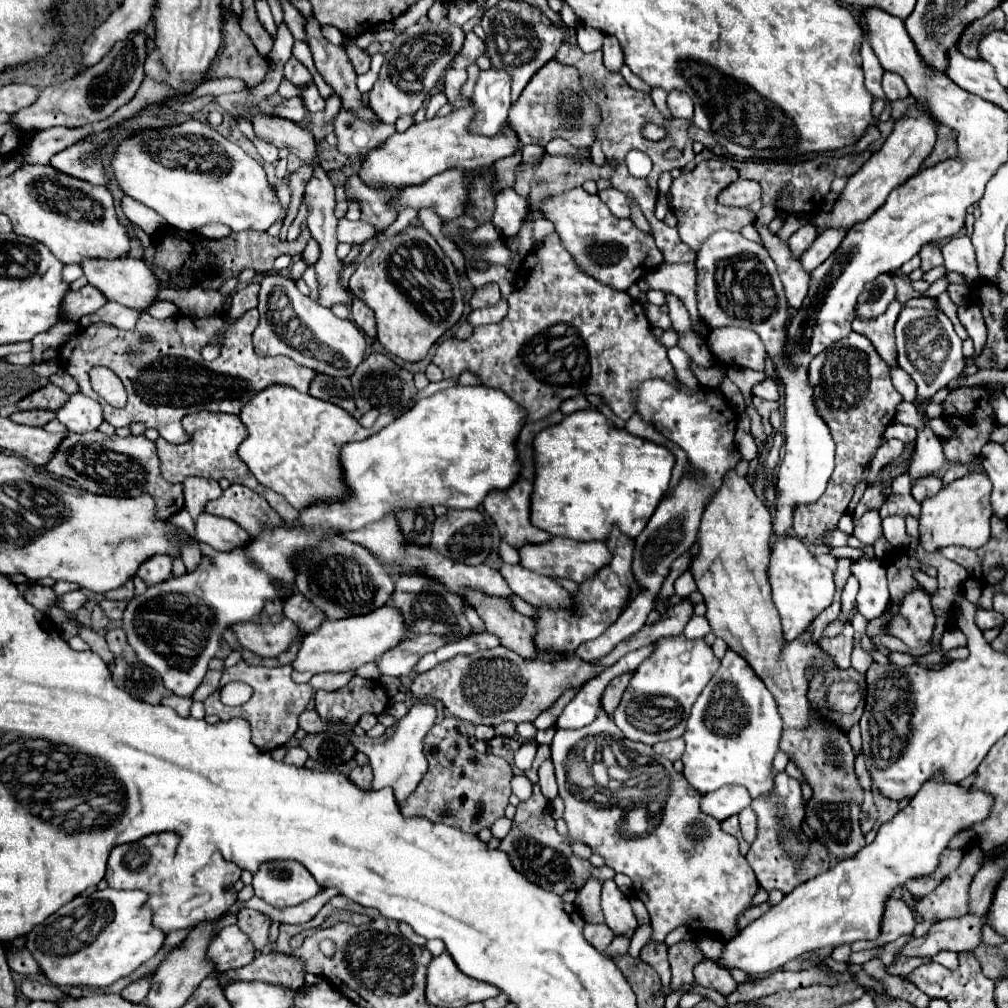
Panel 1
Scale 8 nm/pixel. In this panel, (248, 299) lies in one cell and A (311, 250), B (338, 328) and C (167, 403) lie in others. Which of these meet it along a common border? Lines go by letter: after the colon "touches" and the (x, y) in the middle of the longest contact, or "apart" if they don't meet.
A: apart
B: touches (258, 295)
C: touches (240, 314)

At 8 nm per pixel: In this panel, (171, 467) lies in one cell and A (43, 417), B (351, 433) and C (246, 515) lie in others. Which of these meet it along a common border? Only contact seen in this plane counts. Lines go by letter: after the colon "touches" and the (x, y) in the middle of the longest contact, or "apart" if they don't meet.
A: apart
B: touches (253, 474)
C: touches (262, 496)

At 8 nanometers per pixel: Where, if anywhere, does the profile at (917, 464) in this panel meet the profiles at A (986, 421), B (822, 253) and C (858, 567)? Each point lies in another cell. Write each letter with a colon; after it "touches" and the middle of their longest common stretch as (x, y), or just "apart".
A: touches (943, 450)
B: apart
C: apart

